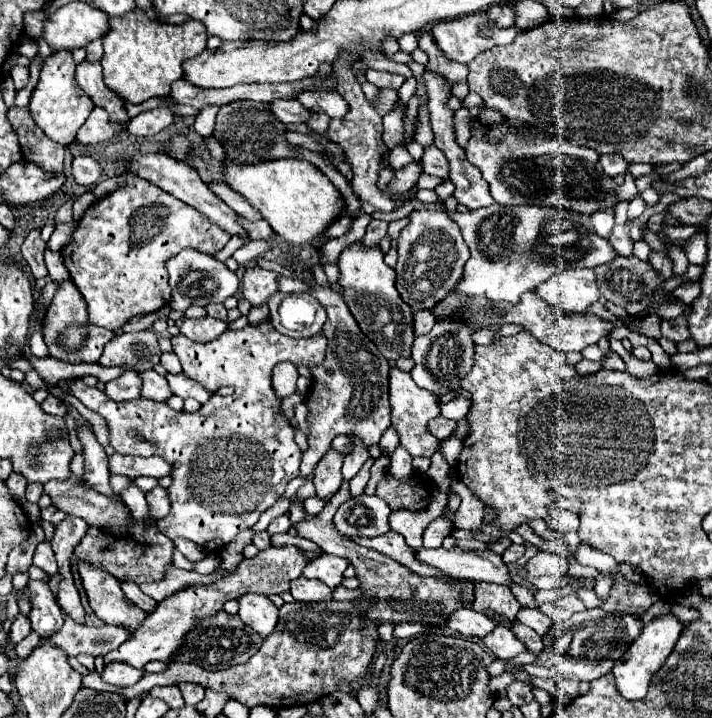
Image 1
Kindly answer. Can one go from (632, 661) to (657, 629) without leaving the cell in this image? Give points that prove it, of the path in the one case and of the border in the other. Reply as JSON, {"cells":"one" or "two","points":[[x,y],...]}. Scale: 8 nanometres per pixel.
{"cells":"one","points":[[643,643]]}

